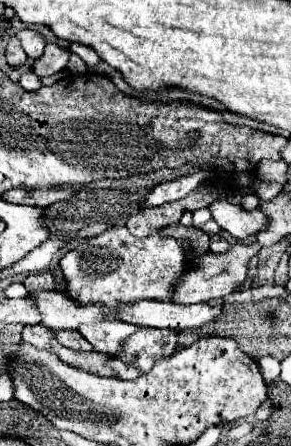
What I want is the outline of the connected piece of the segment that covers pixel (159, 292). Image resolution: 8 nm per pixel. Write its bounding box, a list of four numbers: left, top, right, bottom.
[59,227,187,303]

